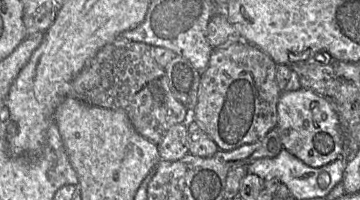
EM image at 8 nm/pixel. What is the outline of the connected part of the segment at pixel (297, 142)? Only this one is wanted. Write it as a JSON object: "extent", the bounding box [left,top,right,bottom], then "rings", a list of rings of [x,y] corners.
{"extent":[277,90,342,168],"rings":[[[312,90],[283,91],[277,105],[282,146],[309,167],[320,168],[342,156],[342,133],[337,112],[325,97]]]}

